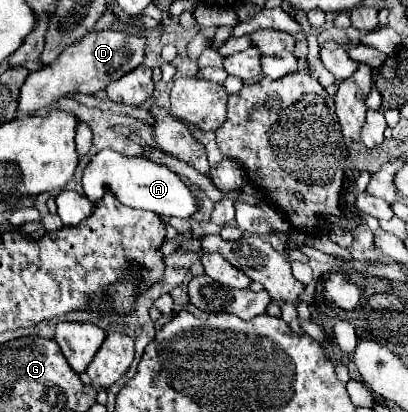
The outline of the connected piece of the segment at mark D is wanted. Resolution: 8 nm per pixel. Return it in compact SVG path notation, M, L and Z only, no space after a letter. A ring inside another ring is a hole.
M119 30L89 32L83 38L79 38L75 44L67 46L53 64L43 66L37 72L27 76L25 84L21 86L19 112L31 114L37 108L49 106L57 102L59 98L71 92L77 92L77 90L85 94L95 94L103 90L109 82L119 80L123 74L141 66L143 56L145 56L145 36L143 34L127 34Z

